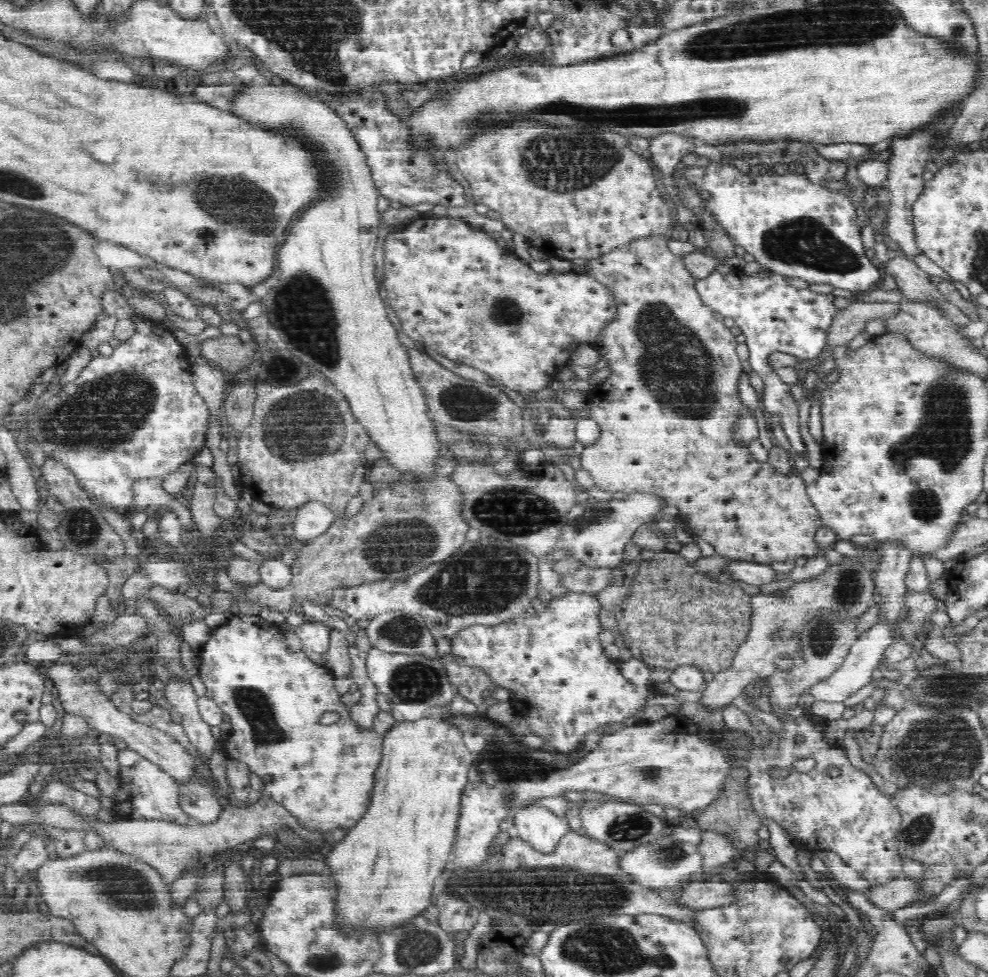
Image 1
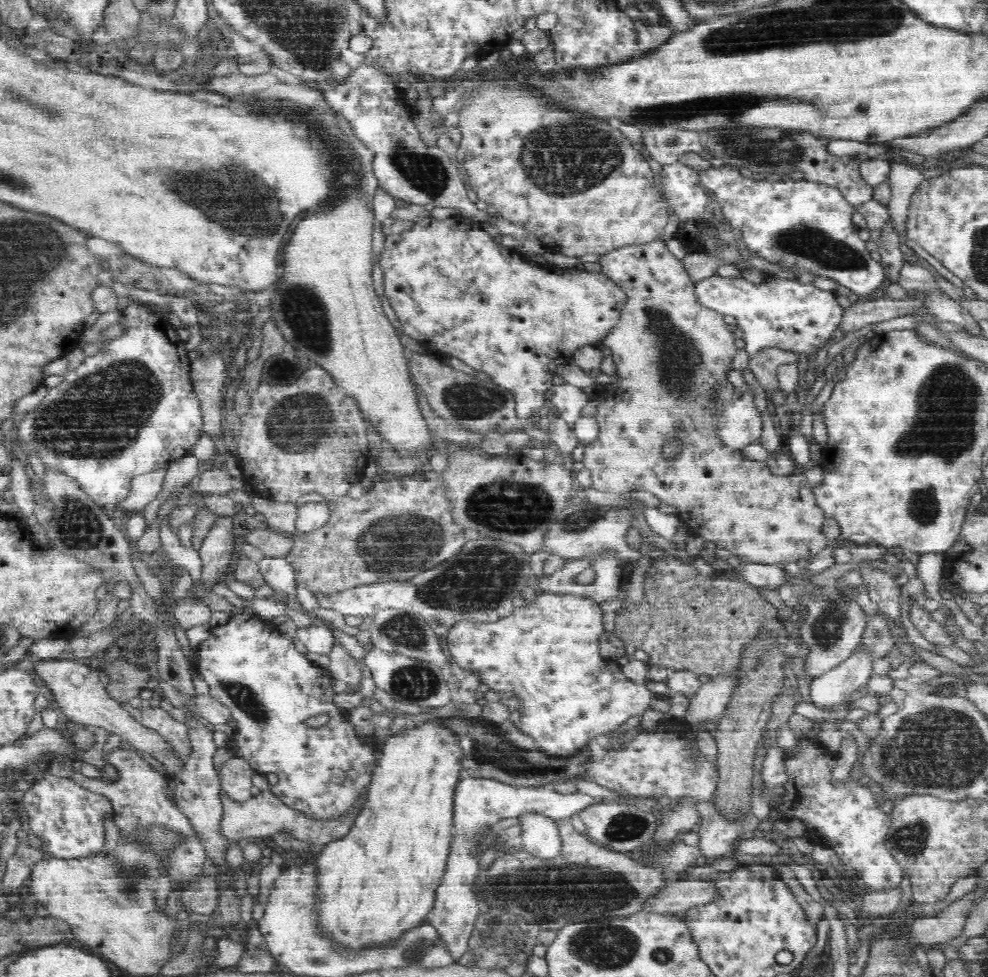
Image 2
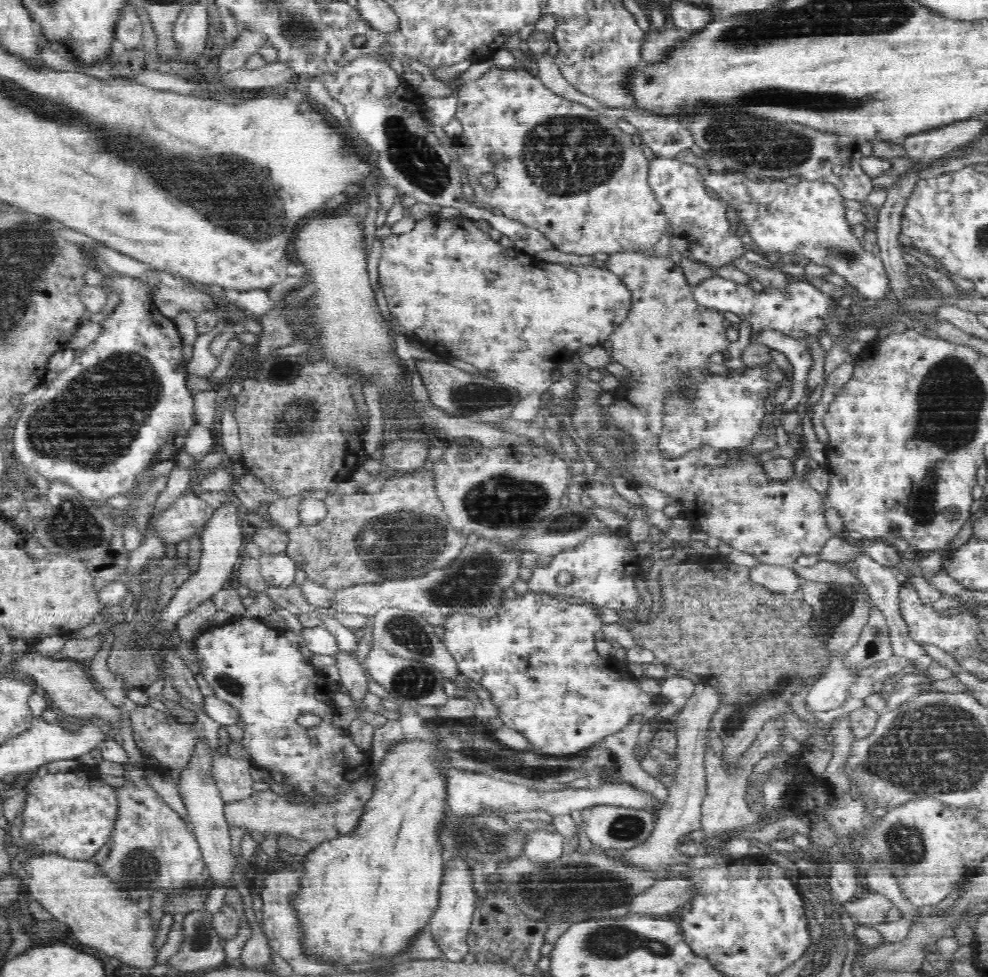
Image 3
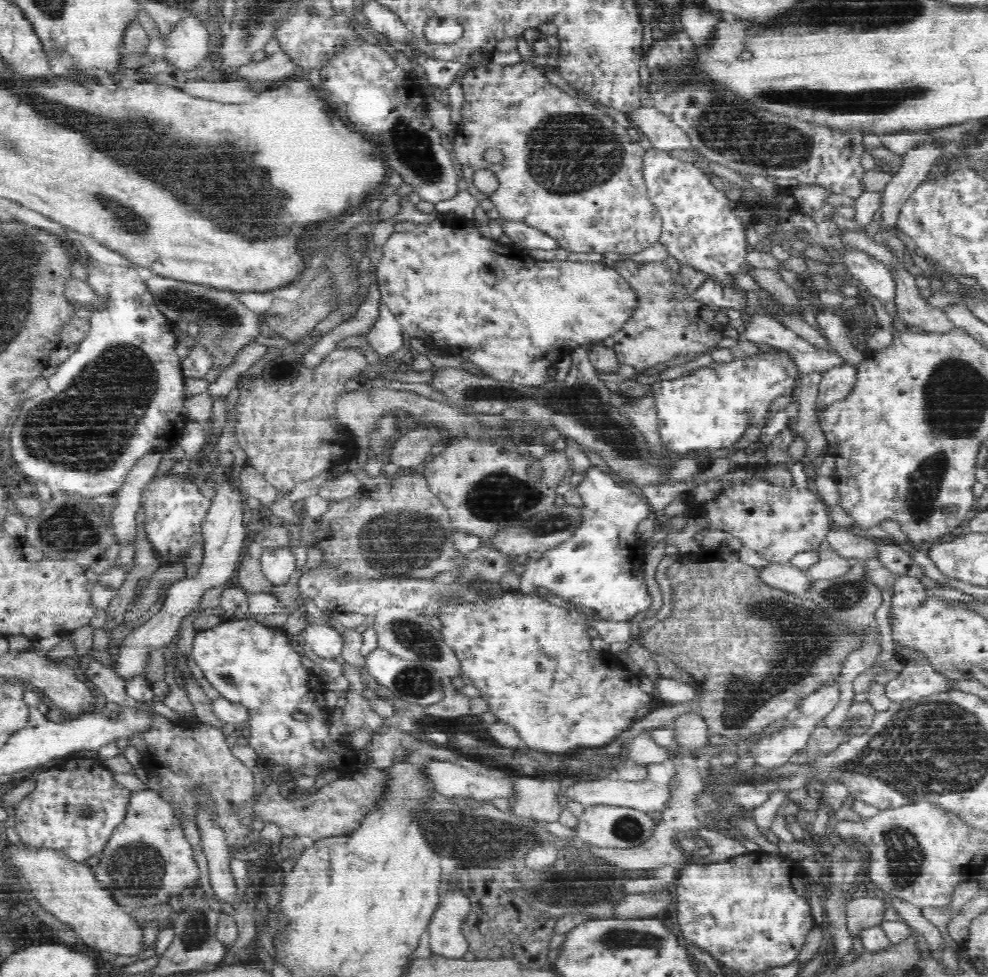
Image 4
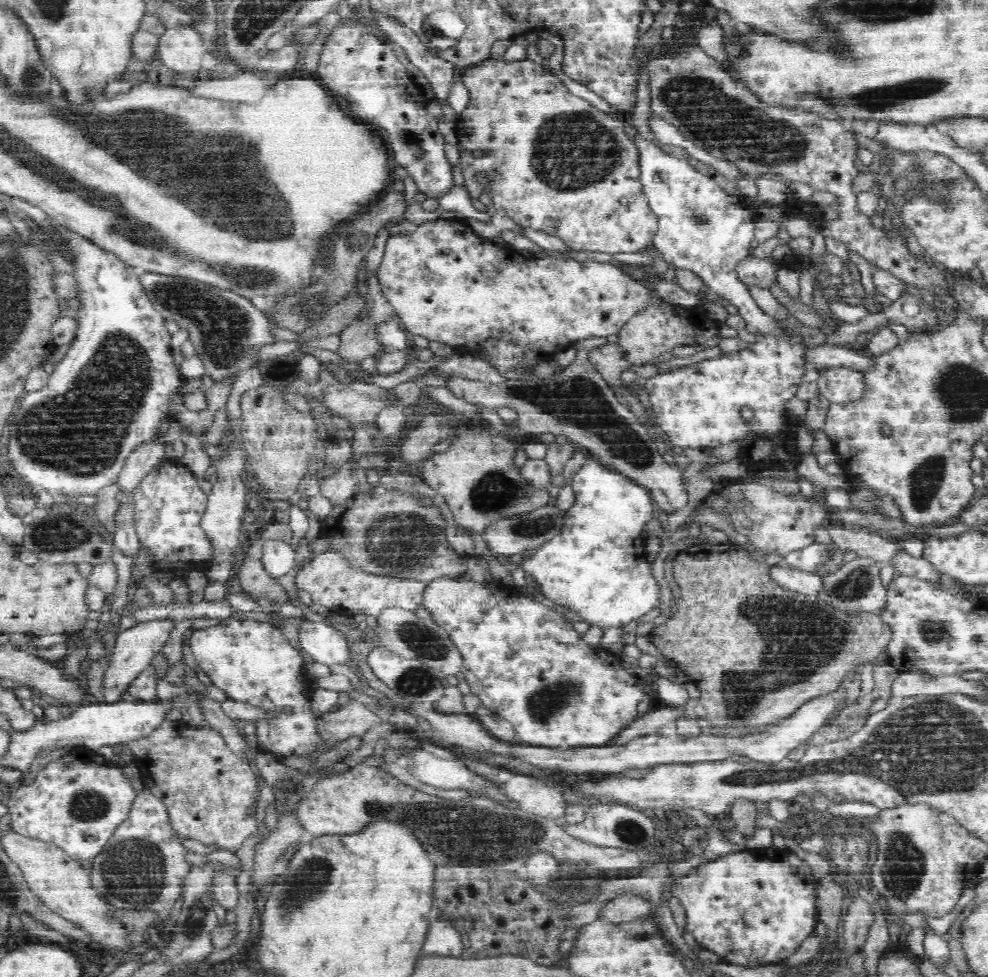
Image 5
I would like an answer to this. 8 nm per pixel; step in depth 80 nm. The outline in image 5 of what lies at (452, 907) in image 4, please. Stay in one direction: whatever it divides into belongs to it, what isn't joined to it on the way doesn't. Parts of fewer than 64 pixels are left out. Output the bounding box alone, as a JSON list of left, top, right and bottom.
[423,914,464,957]

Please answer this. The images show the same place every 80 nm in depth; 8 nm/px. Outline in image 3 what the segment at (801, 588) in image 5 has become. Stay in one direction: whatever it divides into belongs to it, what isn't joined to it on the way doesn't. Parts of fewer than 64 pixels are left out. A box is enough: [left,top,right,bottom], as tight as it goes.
[750,564,804,594]

